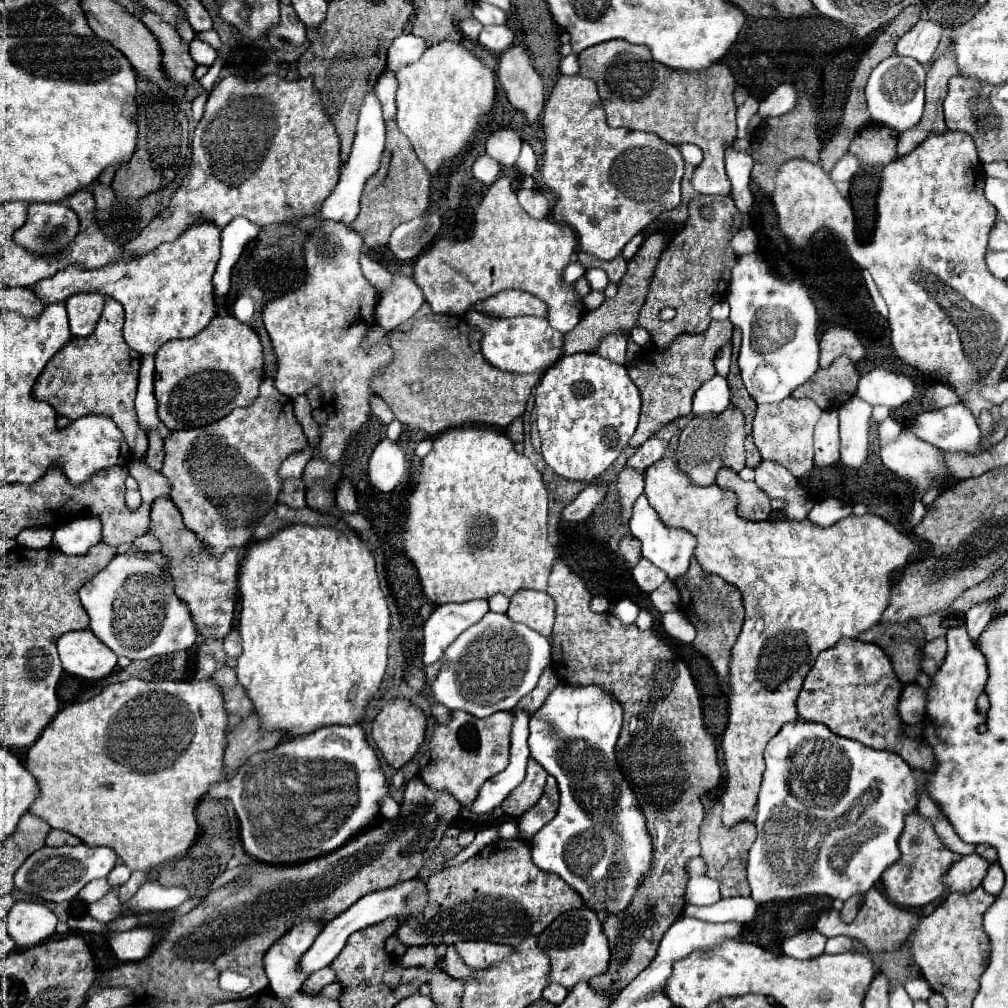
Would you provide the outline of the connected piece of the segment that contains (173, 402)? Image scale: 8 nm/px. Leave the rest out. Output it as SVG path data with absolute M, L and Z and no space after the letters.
M216 314L202 334L196 334L194 338L166 342L154 358L158 418L168 430L200 428L224 418L234 408L250 406L264 380L260 338L248 324L232 314Z

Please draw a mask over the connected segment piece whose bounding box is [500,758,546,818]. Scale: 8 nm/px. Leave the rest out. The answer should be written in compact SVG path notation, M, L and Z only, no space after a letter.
M530 758L524 782L516 786L502 802L500 806L502 812L510 818L520 818L526 810L530 810L530 806L534 806L540 800L544 784L546 784L546 770Z

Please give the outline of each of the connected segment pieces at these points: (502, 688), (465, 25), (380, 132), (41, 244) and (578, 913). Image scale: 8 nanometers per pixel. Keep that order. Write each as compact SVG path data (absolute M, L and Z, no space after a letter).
M488 612L480 622L462 632L444 652L438 678L430 686L430 696L450 710L464 710L476 718L486 718L498 710L514 710L518 700L534 690L544 668L550 666L550 642L528 626L514 624L506 614Z
M468 18L466 22L460 22L458 26L460 26L462 34L464 34L466 38L470 38L470 40L476 40L478 34L480 34L480 30L482 30L482 24L480 24L478 20L474 20L474 18Z
M366 94L362 108L360 108L360 116L358 116L358 126L356 126L356 138L350 150L350 156L346 160L346 164L342 166L340 172L340 182L336 186L336 190L324 200L320 216L324 220L338 220L344 224L352 224L360 212L360 196L364 190L364 182L378 170L380 164L380 154L384 150L384 118L382 118L382 104L378 102L378 98L374 94Z
M60 202L28 206L28 220L14 232L14 242L36 256L52 256L66 248L78 234L78 216Z
M578 908L578 910L568 910L560 914L540 936L538 936L538 946L542 952L550 958L550 976L548 982L560 984L566 990L572 990L578 982L588 982L594 976L600 976L608 968L610 960L610 948L608 940L602 932L602 924L590 908Z

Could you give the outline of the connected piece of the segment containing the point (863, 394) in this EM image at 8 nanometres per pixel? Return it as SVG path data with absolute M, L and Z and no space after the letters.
M876 368L872 372L866 372L858 380L856 398L862 398L870 406L888 406L898 408L906 400L910 400L914 394L914 384L910 378Z

